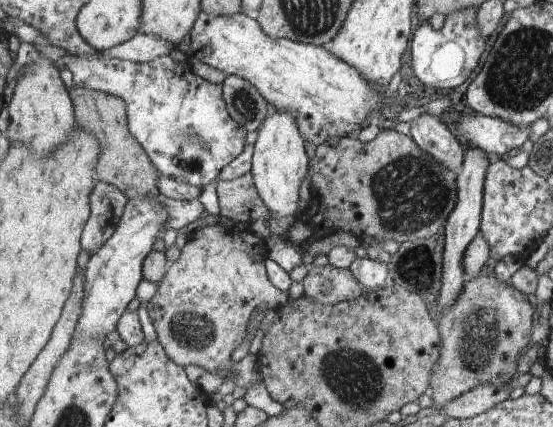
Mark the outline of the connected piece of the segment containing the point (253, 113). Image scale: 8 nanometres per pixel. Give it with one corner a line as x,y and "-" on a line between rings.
232,74
223,83
230,115
247,131
256,131
268,117
268,101
246,78

